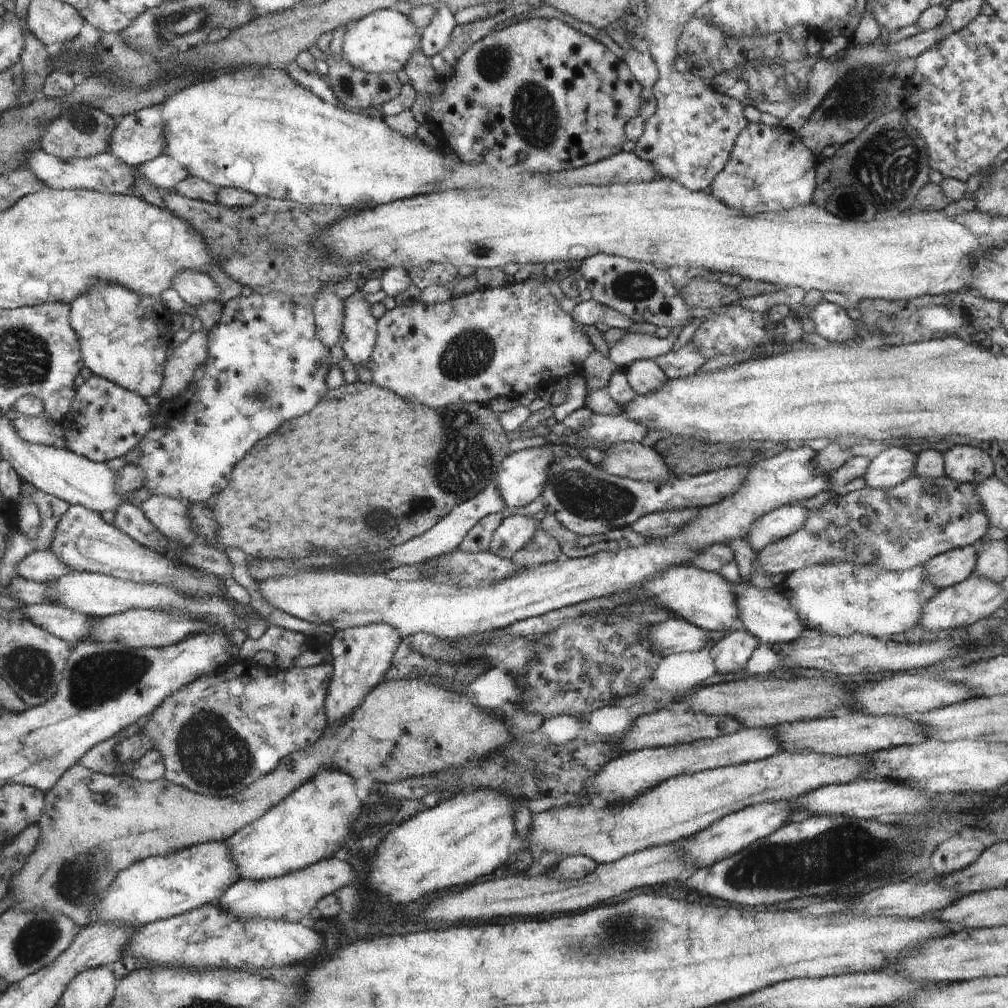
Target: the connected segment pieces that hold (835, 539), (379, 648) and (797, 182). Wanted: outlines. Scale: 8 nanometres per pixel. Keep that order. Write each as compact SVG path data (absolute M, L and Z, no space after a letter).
M913 474L901 484L888 489L865 487L846 496L835 494L824 506L808 509L806 517L806 524L800 531L756 552L754 563L758 570L764 574L788 576L800 568L816 564L840 565L842 562L874 564L886 570L908 570L924 565L934 556L953 551L954 548L978 545L985 539L991 524L976 486L954 481L947 475L923 478Z
M368 624L367 626L349 627L336 631L332 642L330 642L330 656L332 656L333 677L329 686L329 692L326 696L325 708L328 726L340 724L342 720L349 718L353 712L362 705L362 696L366 699L366 694L380 684L380 678L384 672L390 668L390 660L396 652L396 646L400 644L400 633L390 624Z
M761 121L744 128L734 142L733 153L726 166L713 181L711 196L723 204L740 209L754 217L762 212L778 212L813 203L814 153L801 141L800 136L781 125L766 126Z

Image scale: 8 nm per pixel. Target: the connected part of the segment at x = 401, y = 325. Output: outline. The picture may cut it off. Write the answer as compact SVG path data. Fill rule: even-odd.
M535 263L534 270L529 277L522 282L514 282L508 286L490 290L490 288L482 288L469 294L459 295L446 302L437 304L426 304L426 302L418 302L414 306L396 306L392 310L386 310L386 313L377 320L377 341L373 350L372 359L366 367L372 372L372 383L382 388L389 389L391 392L397 393L398 396L406 398L406 400L414 400L420 404L430 404L432 408L442 408L446 404L460 403L476 403L482 405L482 402L490 402L492 398L504 398L504 396L523 396L530 390L534 390L540 382L544 380L558 380L560 378L568 378L570 374L576 374L582 368L582 362L594 352L595 348L586 334L586 330L580 324L577 324L572 317L564 314L558 306L558 302L552 298L552 294L548 292L548 284L544 270L540 263Z

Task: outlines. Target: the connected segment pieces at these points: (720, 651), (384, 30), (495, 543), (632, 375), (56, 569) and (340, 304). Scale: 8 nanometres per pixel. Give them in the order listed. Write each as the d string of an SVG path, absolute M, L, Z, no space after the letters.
M732 630L718 640L709 651L712 669L719 674L744 670L750 656L757 651L759 641L748 630Z
M395 8L372 12L360 18L350 30L344 32L342 58L352 68L368 73L398 73L416 48L420 47L420 32L410 22L410 17Z
M516 514L503 518L494 530L489 552L511 560L537 534L540 522L536 517Z
M641 359L625 369L626 378L632 391L638 395L658 392L668 379L661 366L652 359Z
M51 549L34 552L24 560L22 566L18 566L18 570L20 570L20 577L48 583L56 582L56 580L64 578L66 574L74 572Z
M320 291L314 297L313 316L316 318L317 337L331 349L342 337L346 302L333 292Z

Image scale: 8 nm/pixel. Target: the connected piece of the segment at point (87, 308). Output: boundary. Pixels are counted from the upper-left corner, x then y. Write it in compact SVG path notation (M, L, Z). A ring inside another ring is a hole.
M101 281L82 294L72 308L72 324L80 335L86 367L144 398L160 395L164 370L173 352L173 315L160 296L138 294L122 284Z

